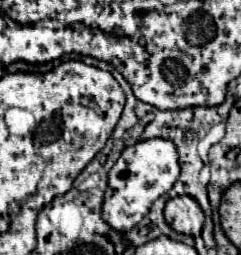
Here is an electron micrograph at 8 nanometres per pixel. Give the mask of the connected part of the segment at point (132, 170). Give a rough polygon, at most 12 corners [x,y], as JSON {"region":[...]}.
{"region":[[173,142],[125,148],[101,218],[117,232],[145,218],[179,178]]}

